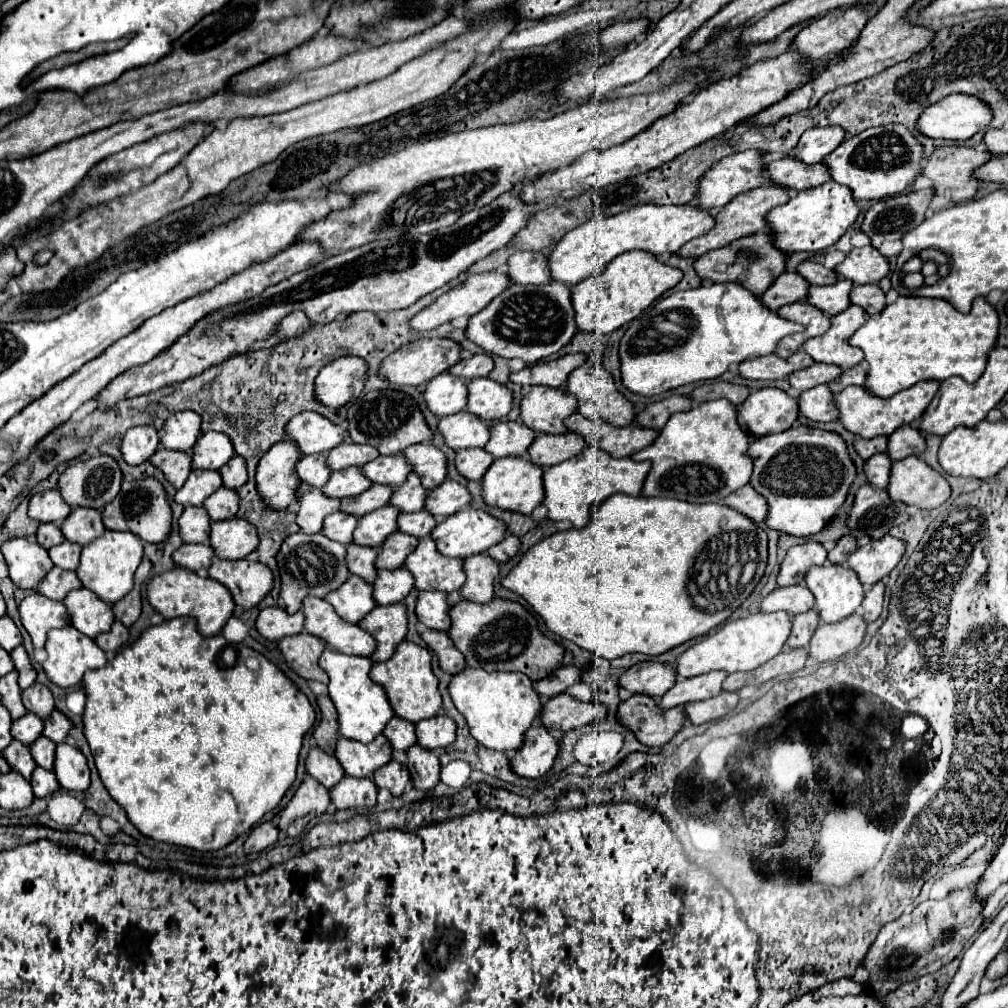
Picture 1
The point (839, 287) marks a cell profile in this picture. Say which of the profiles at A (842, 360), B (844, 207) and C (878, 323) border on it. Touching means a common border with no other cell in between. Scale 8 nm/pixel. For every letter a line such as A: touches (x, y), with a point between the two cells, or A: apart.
A: touches (841, 311)
B: apart
C: apart

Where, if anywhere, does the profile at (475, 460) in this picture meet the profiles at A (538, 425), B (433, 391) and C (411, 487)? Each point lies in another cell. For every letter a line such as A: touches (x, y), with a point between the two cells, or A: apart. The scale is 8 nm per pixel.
A: apart
B: apart
C: apart

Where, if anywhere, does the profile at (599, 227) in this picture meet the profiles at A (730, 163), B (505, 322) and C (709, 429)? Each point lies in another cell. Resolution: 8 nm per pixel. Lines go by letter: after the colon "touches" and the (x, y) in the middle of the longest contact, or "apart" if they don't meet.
A: touches (702, 209)
B: touches (561, 283)
C: apart

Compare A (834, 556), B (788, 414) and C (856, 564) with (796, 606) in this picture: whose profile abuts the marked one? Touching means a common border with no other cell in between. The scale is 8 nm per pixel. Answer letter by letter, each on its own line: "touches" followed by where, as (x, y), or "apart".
A: apart
B: apart
C: apart

